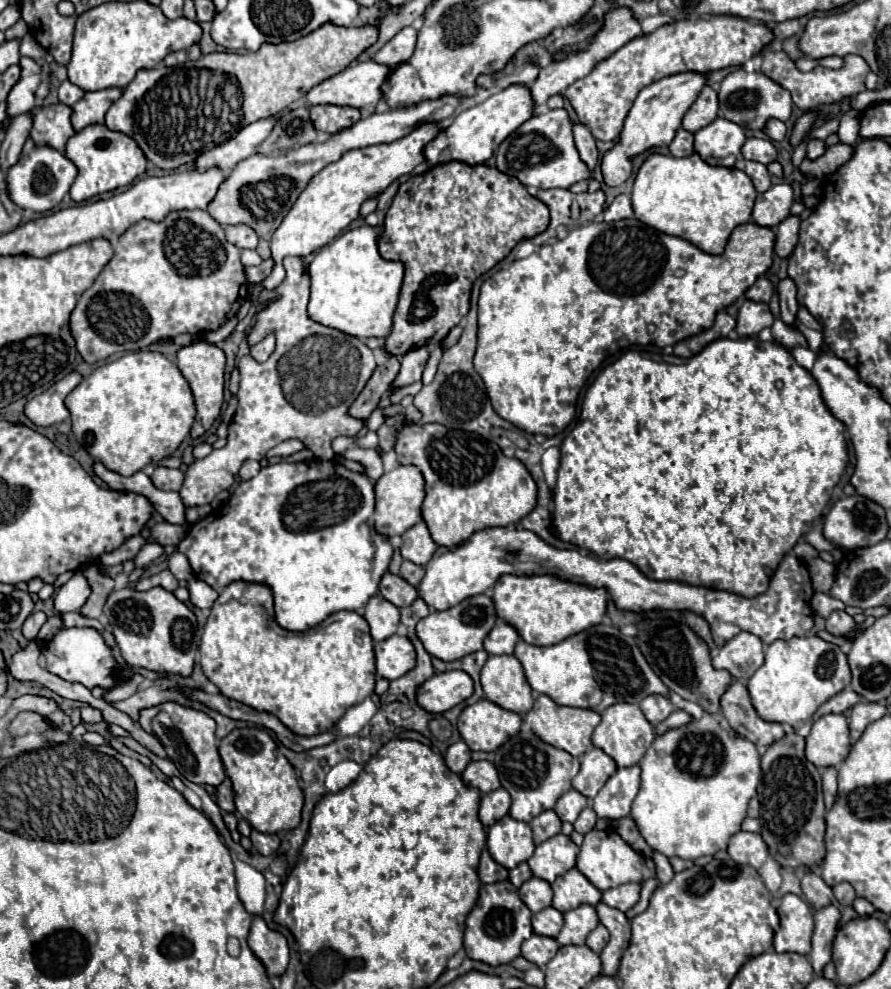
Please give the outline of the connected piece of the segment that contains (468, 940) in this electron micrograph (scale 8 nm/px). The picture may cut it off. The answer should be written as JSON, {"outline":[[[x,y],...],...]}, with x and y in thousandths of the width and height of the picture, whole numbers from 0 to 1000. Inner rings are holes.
{"outline":[[[559,891],[539,897],[539,907],[527,921],[521,937],[521,962],[527,970],[548,974],[552,978],[575,974],[584,966],[584,956],[597,945],[597,923],[586,913],[581,899],[572,891]]]}

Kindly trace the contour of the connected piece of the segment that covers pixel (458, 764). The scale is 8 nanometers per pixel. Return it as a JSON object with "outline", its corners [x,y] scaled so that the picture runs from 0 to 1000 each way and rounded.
{"outline":[[[512,749],[510,753],[503,755],[503,759],[498,761],[498,769],[501,769],[501,776],[510,782],[519,782],[523,778],[523,774],[530,769],[527,767],[527,757],[521,749]]]}

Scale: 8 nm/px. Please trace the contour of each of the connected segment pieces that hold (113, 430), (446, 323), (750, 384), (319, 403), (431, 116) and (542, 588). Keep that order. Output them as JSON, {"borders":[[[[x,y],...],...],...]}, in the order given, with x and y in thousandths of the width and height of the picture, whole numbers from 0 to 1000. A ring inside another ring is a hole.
{"borders":[[[[173,355],[141,357],[139,361],[110,371],[101,381],[97,381],[88,391],[79,395],[74,401],[74,412],[81,422],[81,438],[85,446],[105,464],[114,466],[119,474],[139,482],[146,482],[159,476],[164,470],[175,470],[177,466],[191,462],[211,442],[220,420],[211,385],[193,365]]],[[[505,163],[480,171],[478,175],[462,177],[449,185],[440,207],[431,217],[431,230],[424,238],[424,252],[431,262],[451,264],[456,270],[449,304],[442,316],[442,333],[433,341],[431,351],[435,357],[451,361],[456,355],[471,349],[489,349],[516,327],[527,314],[527,296],[536,280],[550,274],[559,264],[572,258],[577,248],[595,242],[615,230],[615,209],[597,199],[590,189],[557,169],[525,167]]],[[[813,341],[799,345],[792,353],[788,353],[788,357],[772,363],[743,357],[703,355],[696,363],[678,371],[676,377],[660,391],[653,405],[651,424],[640,440],[635,440],[632,445],[629,459],[617,531],[622,543],[660,555],[676,567],[691,563],[703,565],[730,585],[792,592],[797,596],[813,596],[833,604],[851,604],[862,596],[864,585],[873,575],[878,563],[889,557],[893,547],[909,537],[911,529],[918,523],[923,523],[925,513],[932,507],[932,498],[943,486],[943,480],[952,468],[947,430],[925,410],[914,381],[891,365],[889,357],[882,351],[869,345],[857,347],[851,341],[828,345]]],[[[321,260],[319,270],[321,270],[321,282],[310,292],[296,294],[296,292],[287,290],[287,304],[296,304],[296,302],[305,304],[310,298],[314,298],[314,302],[310,306],[303,306],[301,310],[296,310],[296,314],[290,316],[287,329],[278,339],[281,349],[294,345],[303,337],[310,339],[310,355],[305,357],[305,361],[299,367],[290,367],[281,359],[275,359],[269,363],[267,373],[269,373],[272,383],[269,383],[269,393],[267,393],[267,416],[256,434],[256,448],[249,454],[240,454],[233,462],[222,464],[218,470],[211,472],[207,490],[202,494],[202,503],[209,513],[222,513],[222,511],[238,509],[238,505],[247,496],[258,494],[263,490],[274,466],[296,464],[299,458],[316,446],[337,444],[341,448],[341,452],[348,454],[357,464],[370,466],[375,462],[373,446],[379,440],[400,442],[409,430],[409,426],[397,424],[391,418],[391,414],[397,407],[397,403],[402,401],[402,397],[409,393],[409,389],[413,387],[418,375],[422,373],[420,357],[413,353],[413,349],[406,343],[393,341],[379,333],[370,333],[370,331],[364,331],[364,329],[350,325],[343,314],[343,308],[348,302],[346,274],[341,272],[337,260]]],[[[496,98],[492,102],[474,102],[474,106],[465,106],[465,108],[442,110],[442,112],[433,112],[433,114],[418,114],[415,118],[404,120],[395,128],[370,137],[361,145],[337,147],[337,149],[316,153],[312,157],[285,155],[278,161],[269,163],[258,173],[258,177],[247,185],[242,199],[233,205],[231,213],[249,230],[274,225],[274,228],[283,230],[292,242],[303,244],[305,238],[310,236],[310,232],[314,230],[314,225],[319,223],[321,215],[328,211],[334,197],[343,191],[348,181],[359,171],[364,171],[368,165],[379,163],[386,155],[391,155],[395,151],[406,151],[406,149],[424,147],[424,145],[440,145],[440,143],[458,137],[460,132],[465,132],[474,124],[501,122],[507,118],[507,112],[514,104],[516,102],[512,98]]],[[[563,581],[552,596],[557,624],[575,632],[590,650],[604,654],[624,652],[662,632],[671,632],[680,622],[680,604],[678,596],[662,596],[658,592],[646,592],[617,581]]]]}

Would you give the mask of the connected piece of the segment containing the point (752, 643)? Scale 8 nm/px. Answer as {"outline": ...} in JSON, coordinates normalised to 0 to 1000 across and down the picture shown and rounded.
{"outline":[[[837,638],[828,640],[813,654],[808,654],[806,662],[799,666],[799,672],[804,676],[815,676],[828,689],[842,687],[855,670],[857,670],[855,648]]]}

